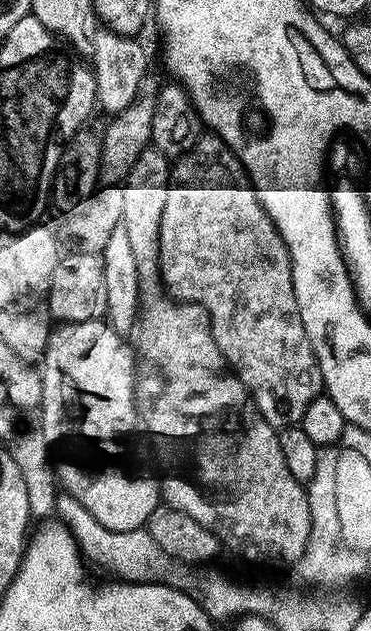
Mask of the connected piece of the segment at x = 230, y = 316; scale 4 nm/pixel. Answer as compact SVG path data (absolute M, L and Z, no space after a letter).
M202 134L186 155L181 156L172 164L167 188L167 201L163 204L163 217L159 225L159 265L161 266L162 284L172 298L182 303L197 303L202 307L211 321L211 329L215 337L215 345L221 350L230 371L249 392L250 400L256 405L257 412L268 421L272 427L284 429L296 427L300 424L303 413L307 413L307 405L315 401L322 394L321 370L317 364L315 353L311 349L311 341L303 329L303 321L299 317L299 305L295 301L293 288L293 274L291 273L291 257L285 248L283 237L277 231L274 223L269 221L269 214L261 207L257 192L253 190L253 183L244 165L237 160L235 153L218 135Z

